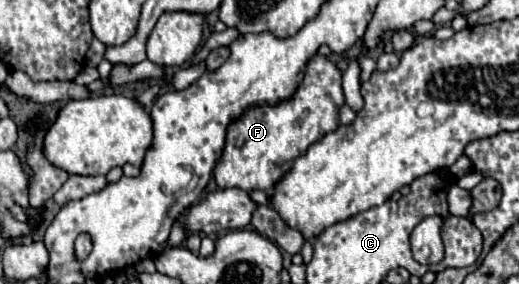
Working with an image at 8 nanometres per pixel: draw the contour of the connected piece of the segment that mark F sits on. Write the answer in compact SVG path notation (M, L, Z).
M316 53L306 63L304 79L290 99L276 105L252 105L228 125L224 149L214 167L218 187L268 191L292 167L294 159L306 151L306 147L338 129L342 105L344 93L340 69L328 57Z

